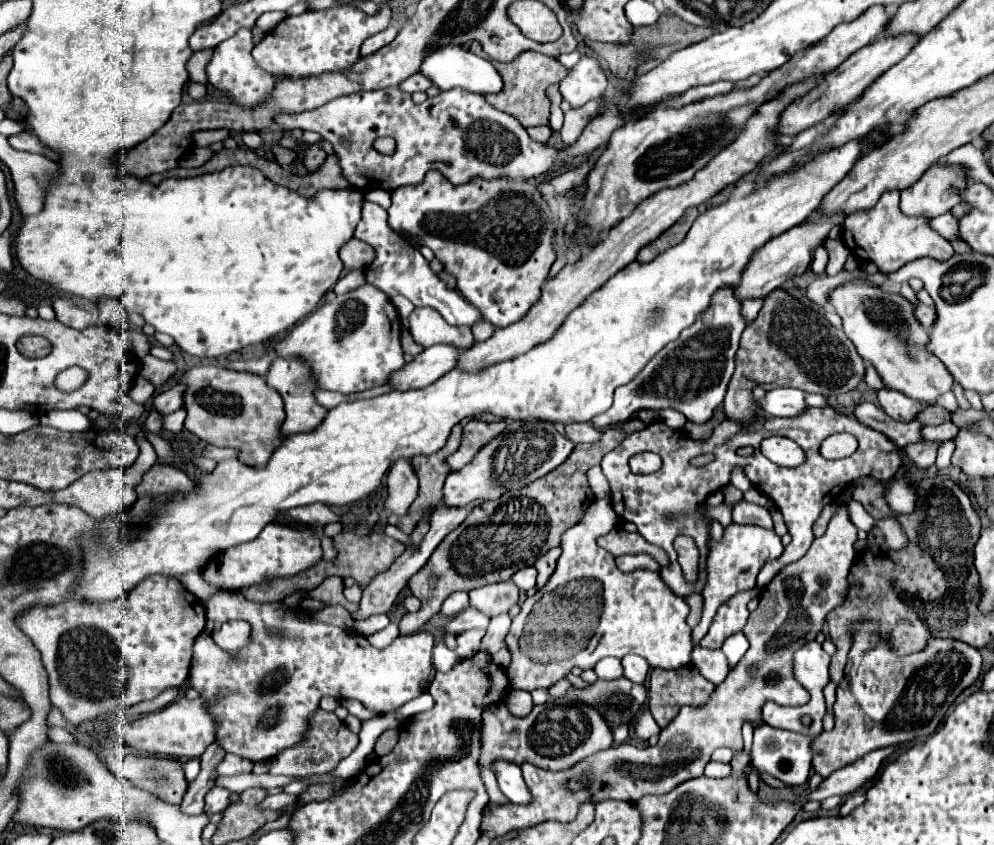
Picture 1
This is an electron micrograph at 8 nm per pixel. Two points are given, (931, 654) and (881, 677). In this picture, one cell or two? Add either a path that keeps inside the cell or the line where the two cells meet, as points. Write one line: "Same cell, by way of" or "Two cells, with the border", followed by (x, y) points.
Same cell, by way of (904, 662)

